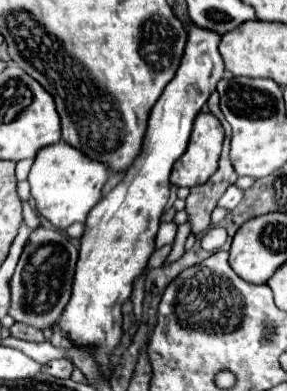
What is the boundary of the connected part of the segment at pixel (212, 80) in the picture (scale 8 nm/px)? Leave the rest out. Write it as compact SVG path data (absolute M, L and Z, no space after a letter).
M194 23L186 27L186 31L188 43L182 63L150 111L148 131L140 155L128 167L126 177L88 213L72 297L58 321L62 333L72 343L96 347L98 363L106 375L110 375L110 351L122 337L120 307L126 299L130 299L132 281L144 271L148 257L154 251L158 219L168 201L168 177L172 165L186 151L192 123L224 75L224 61L218 53L220 35L200 29Z

